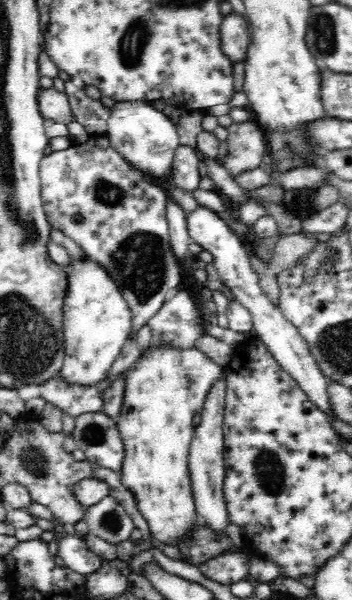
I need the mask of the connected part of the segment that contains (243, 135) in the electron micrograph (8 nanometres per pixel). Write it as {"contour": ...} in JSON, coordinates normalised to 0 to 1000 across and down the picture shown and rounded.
{"contour":[[[722,198],[685,207],[662,205],[645,212],[645,258],[628,273],[665,297],[699,283],[736,280],[747,260],[764,250],[761,232]]]}

